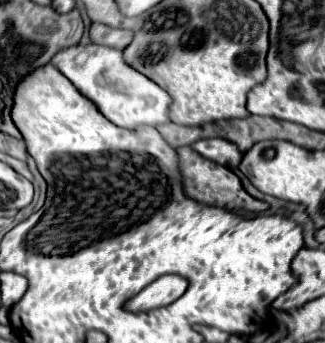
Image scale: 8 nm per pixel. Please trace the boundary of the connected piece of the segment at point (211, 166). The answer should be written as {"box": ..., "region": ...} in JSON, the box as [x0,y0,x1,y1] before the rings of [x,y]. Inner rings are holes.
{"box":[178,146,268,212],"region":[[[180,146],[178,150],[178,168],[182,170],[182,188],[186,190],[188,198],[194,200],[202,200],[204,204],[212,204],[218,208],[226,208],[226,210],[246,210],[246,212],[264,212],[268,208],[266,202],[260,202],[256,198],[252,198],[240,184],[240,178],[226,166],[218,166],[206,158],[202,158],[196,150],[190,150],[190,146]]]}

